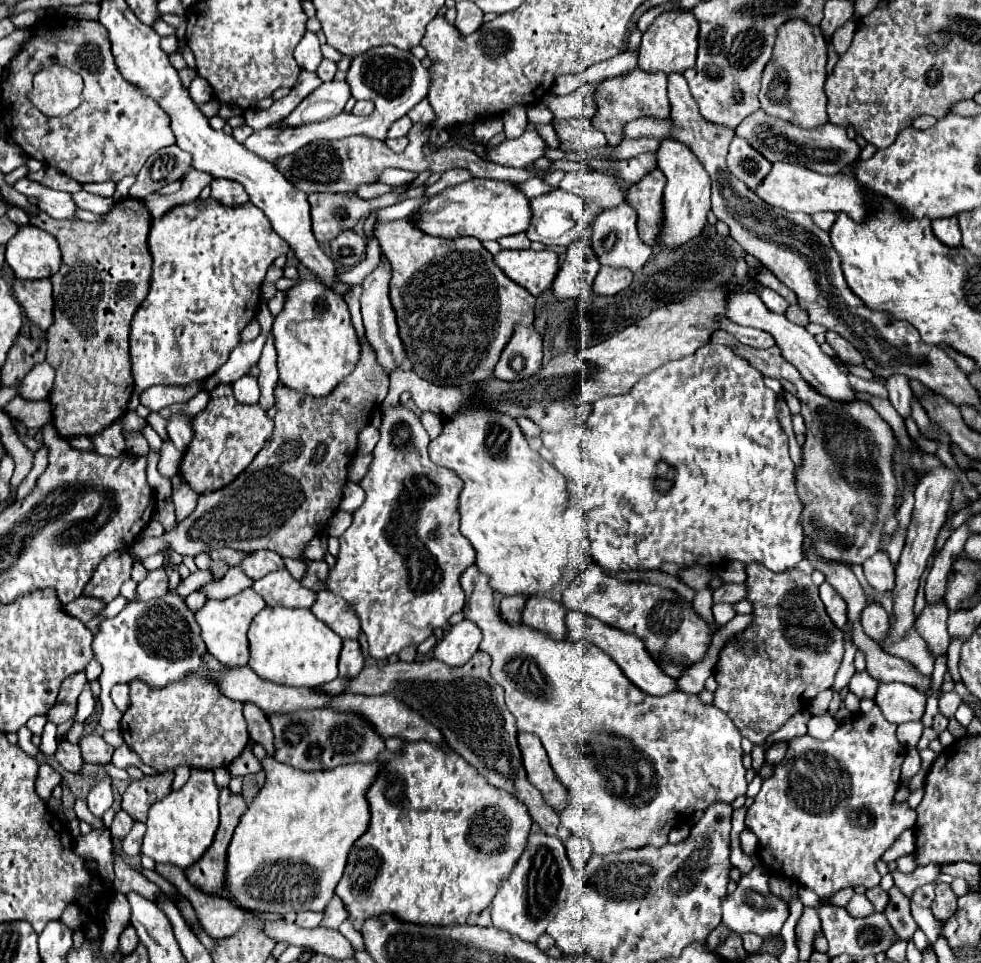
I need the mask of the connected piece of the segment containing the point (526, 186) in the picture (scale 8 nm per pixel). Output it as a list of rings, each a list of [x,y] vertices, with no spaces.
[[[533,177],[533,179],[529,179],[527,183],[521,183],[521,185],[517,185],[527,197],[537,197],[537,195],[545,195],[545,193],[549,193],[549,191],[553,191],[553,187],[551,185],[547,185],[541,177]]]

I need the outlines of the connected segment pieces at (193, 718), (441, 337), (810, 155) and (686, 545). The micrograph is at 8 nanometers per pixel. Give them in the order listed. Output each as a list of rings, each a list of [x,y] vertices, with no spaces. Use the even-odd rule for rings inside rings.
[[[185,675],[179,681],[153,689],[141,679],[129,683],[131,705],[121,719],[121,735],[129,749],[157,773],[189,765],[201,769],[227,767],[247,745],[249,733],[241,701],[225,697],[215,681]]]
[[[411,217],[375,223],[375,237],[391,261],[389,299],[397,315],[399,337],[405,345],[405,353],[413,363],[413,371],[425,381],[453,387],[491,379],[501,351],[513,337],[515,327],[533,325],[537,299],[527,289],[511,281],[495,265],[493,255],[475,237],[433,237],[423,233]]]
[[[761,109],[751,113],[749,117],[745,117],[735,133],[739,137],[745,137],[767,161],[791,161],[791,163],[799,163],[811,171],[817,171],[821,175],[835,175],[839,173],[845,165],[853,163],[859,153],[861,147],[857,145],[855,139],[851,139],[847,135],[847,129],[841,125],[833,125],[833,123],[825,123],[817,129],[797,129],[795,125],[789,125],[785,121],[777,121],[775,117],[765,115]]]
[[[707,343],[701,349],[697,349],[697,353],[693,353],[693,357],[685,357],[681,361],[671,361],[669,365],[655,369],[653,373],[649,373],[649,377],[643,377],[629,393],[611,395],[611,397],[603,397],[603,399],[595,401],[589,421],[585,425],[577,427],[577,431],[581,431],[581,435],[577,435],[577,439],[583,439],[583,447],[579,447],[579,449],[583,449],[583,451],[577,451],[577,447],[575,447],[575,455],[573,455],[573,451],[567,451],[567,449],[563,453],[563,451],[555,452],[553,448],[548,450],[544,446],[541,447],[540,455],[542,452],[545,459],[557,462],[557,464],[555,462],[556,469],[561,471],[563,477],[567,479],[567,491],[569,492],[568,507],[563,513],[563,523],[561,523],[565,537],[569,541],[569,566],[563,567],[559,583],[555,583],[543,595],[547,596],[552,591],[552,596],[555,597],[557,591],[556,601],[561,601],[565,587],[577,573],[584,571],[591,561],[597,561],[607,571],[659,569],[659,565],[665,561],[671,561],[671,563],[677,563],[683,567],[707,565],[707,563],[723,565],[725,561],[741,561],[741,563],[757,561],[775,573],[797,567],[797,563],[803,559],[803,555],[801,555],[803,529],[799,525],[801,501],[795,491],[795,463],[789,455],[787,435],[777,421],[777,409],[775,409],[777,393],[773,389],[765,387],[763,379],[765,379],[763,373],[757,371],[755,367],[751,367],[749,361],[739,357],[733,349],[729,349],[725,345]]]

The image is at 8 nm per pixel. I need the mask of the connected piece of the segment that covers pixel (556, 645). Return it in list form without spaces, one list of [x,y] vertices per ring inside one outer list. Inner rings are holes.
[[[471,565],[461,575],[461,585],[467,595],[463,609],[465,619],[475,621],[483,631],[479,649],[491,655],[491,673],[495,681],[505,689],[505,703],[517,719],[517,729],[531,731],[541,739],[549,755],[551,769],[567,789],[567,805],[559,811],[561,825],[567,827],[573,835],[589,839],[595,855],[621,853],[623,849],[641,849],[647,845],[663,847],[667,843],[669,831],[679,821],[687,819],[693,811],[703,811],[715,801],[733,803],[735,797],[747,791],[745,767],[741,763],[741,735],[721,709],[715,705],[705,705],[697,695],[683,691],[673,691],[663,697],[647,695],[637,685],[633,685],[609,659],[609,655],[605,655],[595,645],[569,639],[557,641],[521,621],[505,621],[495,607],[495,591],[489,587],[489,579],[477,569],[477,565]],[[613,739],[621,739],[635,751],[647,755],[657,777],[647,777],[649,781],[643,787],[635,781],[641,777],[629,779],[629,773],[623,773],[623,765],[617,765]]]

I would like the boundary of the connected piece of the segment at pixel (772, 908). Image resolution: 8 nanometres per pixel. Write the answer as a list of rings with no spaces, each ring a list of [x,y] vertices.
[[[755,867],[747,875],[741,875],[741,881],[737,883],[737,891],[729,893],[721,899],[723,907],[723,923],[737,933],[759,933],[761,937],[767,937],[771,933],[779,933],[789,911],[787,905],[779,897],[773,897],[767,887],[767,875],[761,867]]]

